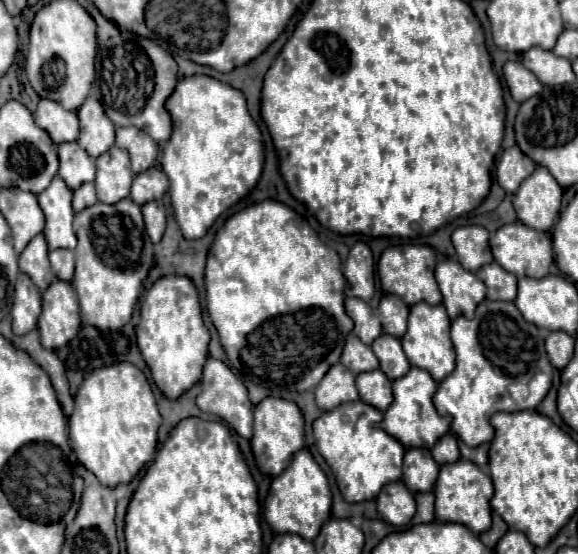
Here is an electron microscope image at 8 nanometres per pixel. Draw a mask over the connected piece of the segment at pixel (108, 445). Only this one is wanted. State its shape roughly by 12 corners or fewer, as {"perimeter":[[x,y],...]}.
{"perimeter":[[131,363],[89,372],[71,447],[103,487],[153,461],[161,415]]}

